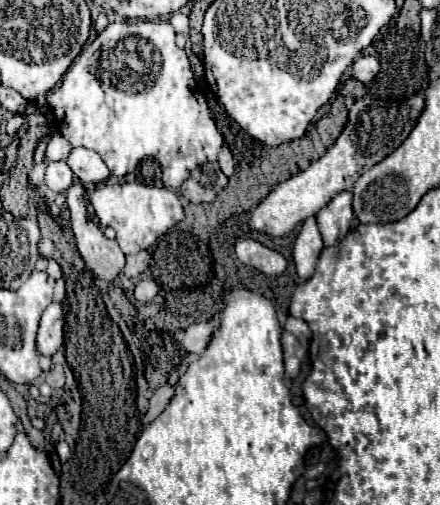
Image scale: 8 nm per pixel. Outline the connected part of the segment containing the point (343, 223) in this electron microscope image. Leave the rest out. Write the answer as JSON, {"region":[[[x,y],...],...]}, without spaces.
{"region":[[[340,191],[326,207],[322,207],[316,215],[318,227],[324,239],[324,245],[334,245],[340,237],[346,235],[350,223],[354,219],[352,211],[352,193]]]}

